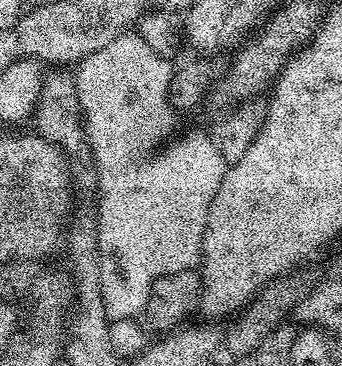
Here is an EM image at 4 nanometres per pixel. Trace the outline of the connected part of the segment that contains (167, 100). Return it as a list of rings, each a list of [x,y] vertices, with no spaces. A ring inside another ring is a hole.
[[[122,34],[116,36],[103,50],[95,50],[95,54],[85,57],[75,68],[75,83],[77,85],[77,101],[81,104],[83,113],[83,123],[85,125],[85,135],[88,147],[93,147],[93,156],[97,159],[97,172],[101,175],[101,205],[98,206],[97,220],[95,219],[95,231],[97,234],[97,251],[99,253],[99,271],[101,274],[101,300],[105,303],[105,312],[114,321],[124,322],[130,318],[140,317],[140,312],[144,313],[149,307],[149,295],[151,286],[159,278],[164,276],[174,276],[176,272],[188,272],[196,269],[200,265],[201,247],[203,246],[203,234],[207,226],[207,214],[211,210],[211,202],[219,190],[219,182],[223,182],[225,169],[227,167],[225,159],[219,154],[217,144],[213,141],[212,135],[201,132],[193,132],[190,136],[185,136],[182,140],[174,142],[170,148],[165,148],[162,152],[157,152],[146,164],[133,164],[133,152],[149,152],[153,148],[153,136],[161,136],[169,128],[169,108],[171,109],[171,89],[173,87],[174,69],[170,61],[163,59],[145,39],[139,34]]]

